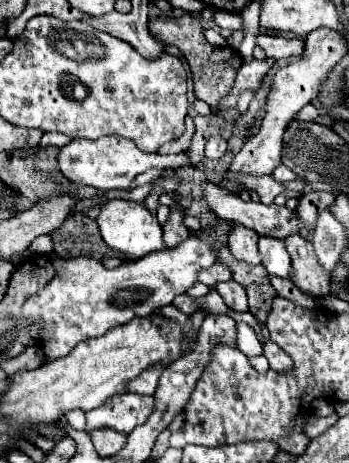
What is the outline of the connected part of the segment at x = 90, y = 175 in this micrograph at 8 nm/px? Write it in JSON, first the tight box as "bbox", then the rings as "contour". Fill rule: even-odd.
{"bbox":[57,135,189,189],"contour":[[[105,135],[105,137],[99,137],[95,141],[73,139],[59,149],[57,161],[59,161],[61,173],[67,179],[81,181],[81,183],[91,185],[95,189],[127,189],[131,185],[131,181],[135,179],[135,175],[139,175],[147,169],[153,169],[153,167],[157,167],[157,169],[175,167],[175,171],[179,171],[179,175],[183,175],[183,177],[189,173],[189,157],[185,153],[179,153],[179,155],[143,153],[137,149],[137,145],[131,139],[123,139],[117,135],[115,137]]]}

